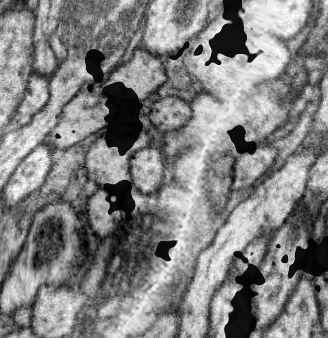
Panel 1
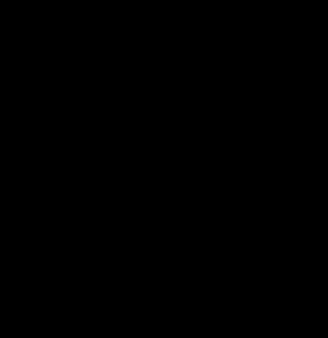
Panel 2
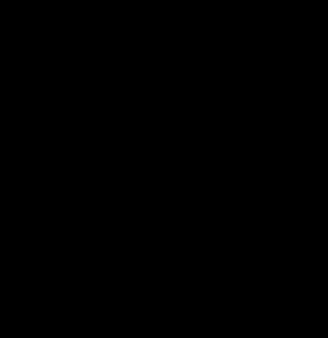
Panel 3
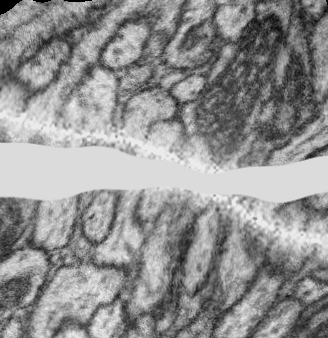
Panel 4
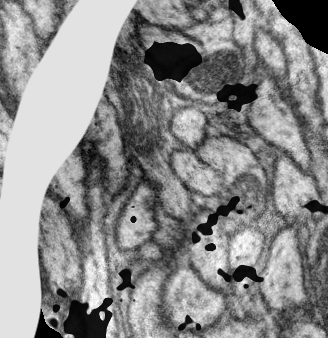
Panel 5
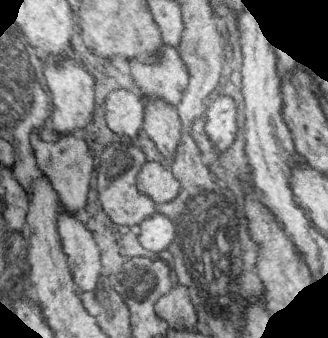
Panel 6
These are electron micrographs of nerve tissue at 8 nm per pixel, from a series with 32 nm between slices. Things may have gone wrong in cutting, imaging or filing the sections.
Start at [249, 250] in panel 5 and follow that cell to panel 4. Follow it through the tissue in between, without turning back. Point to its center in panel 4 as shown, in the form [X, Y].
[98, 217]

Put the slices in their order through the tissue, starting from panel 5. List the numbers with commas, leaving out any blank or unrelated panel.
5, 6, 1, 4

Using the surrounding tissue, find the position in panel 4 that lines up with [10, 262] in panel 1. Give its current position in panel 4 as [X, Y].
[181, 9]

